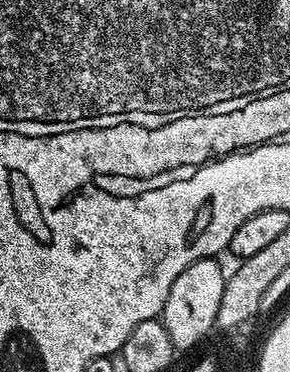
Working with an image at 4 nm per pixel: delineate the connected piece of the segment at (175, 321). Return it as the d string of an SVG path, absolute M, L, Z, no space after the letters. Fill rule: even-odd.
M217 258L196 261L188 265L188 269L184 269L184 273L176 277L176 281L172 281L172 289L168 293L168 301L160 318L168 329L168 337L172 337L175 348L194 347L210 330L212 332L215 330L220 297L224 293L227 280L224 271L222 275L222 267L218 262Z

